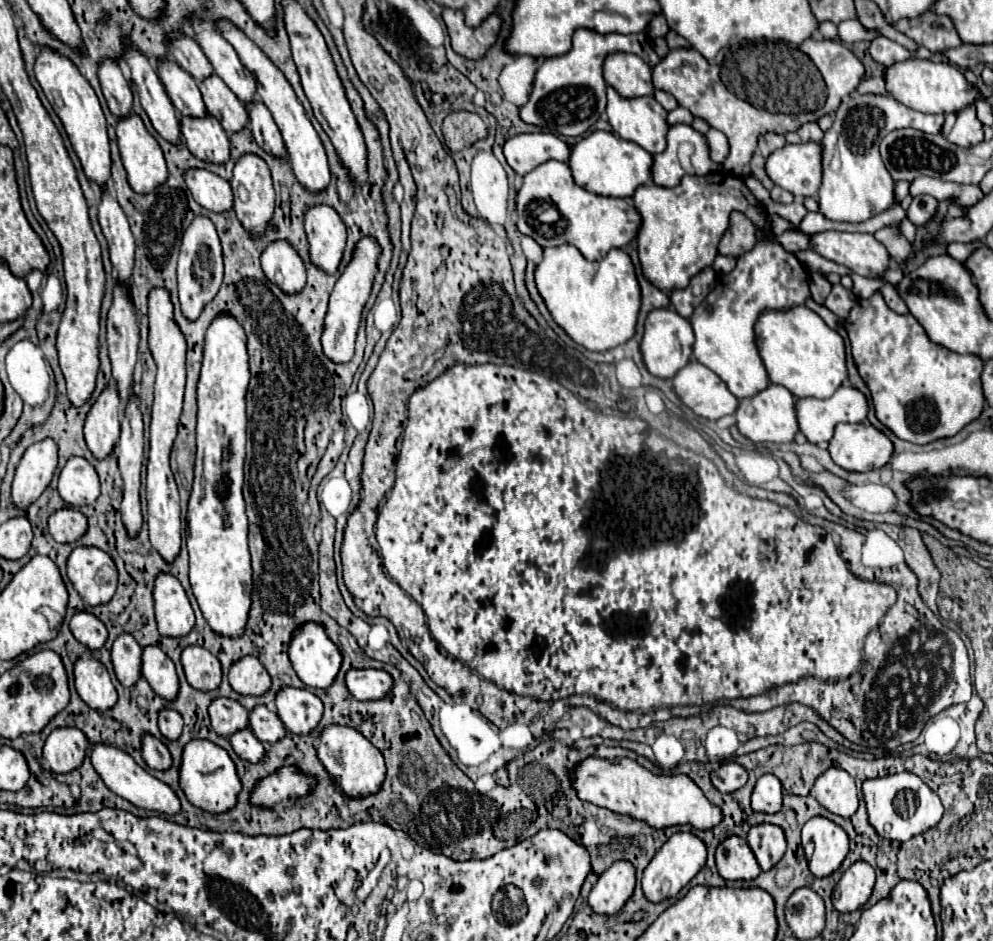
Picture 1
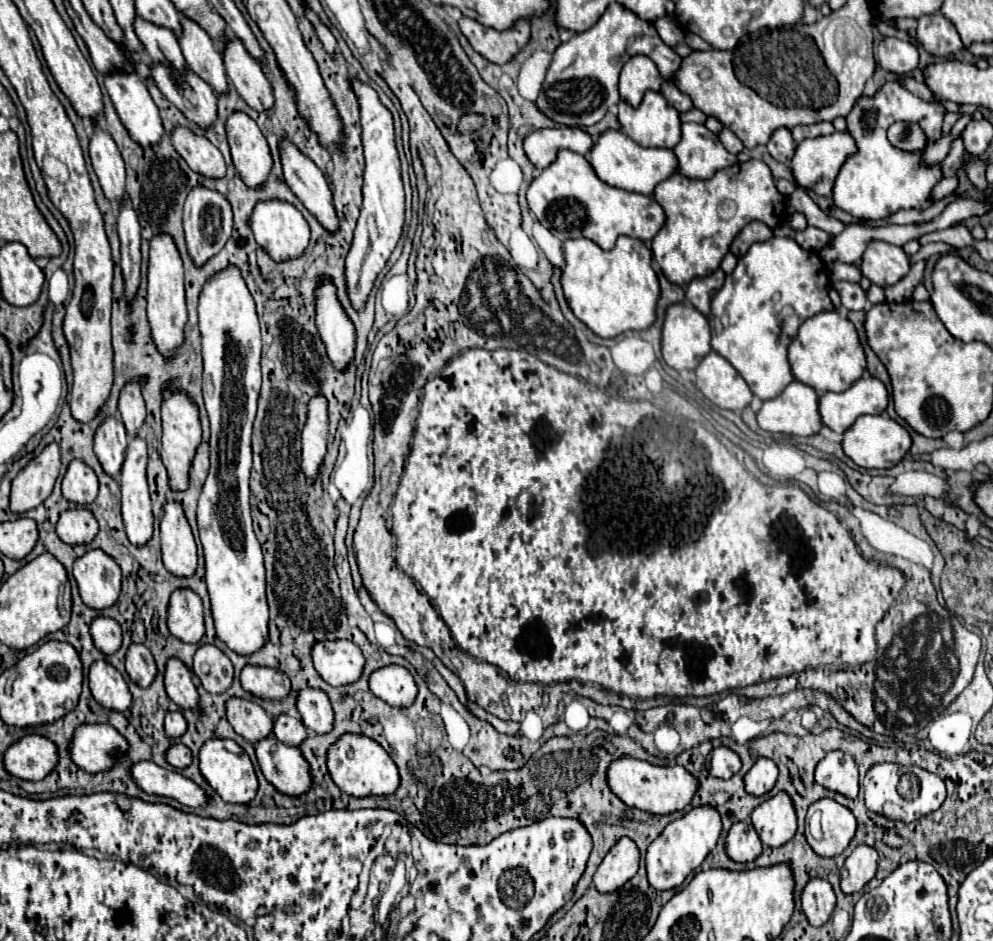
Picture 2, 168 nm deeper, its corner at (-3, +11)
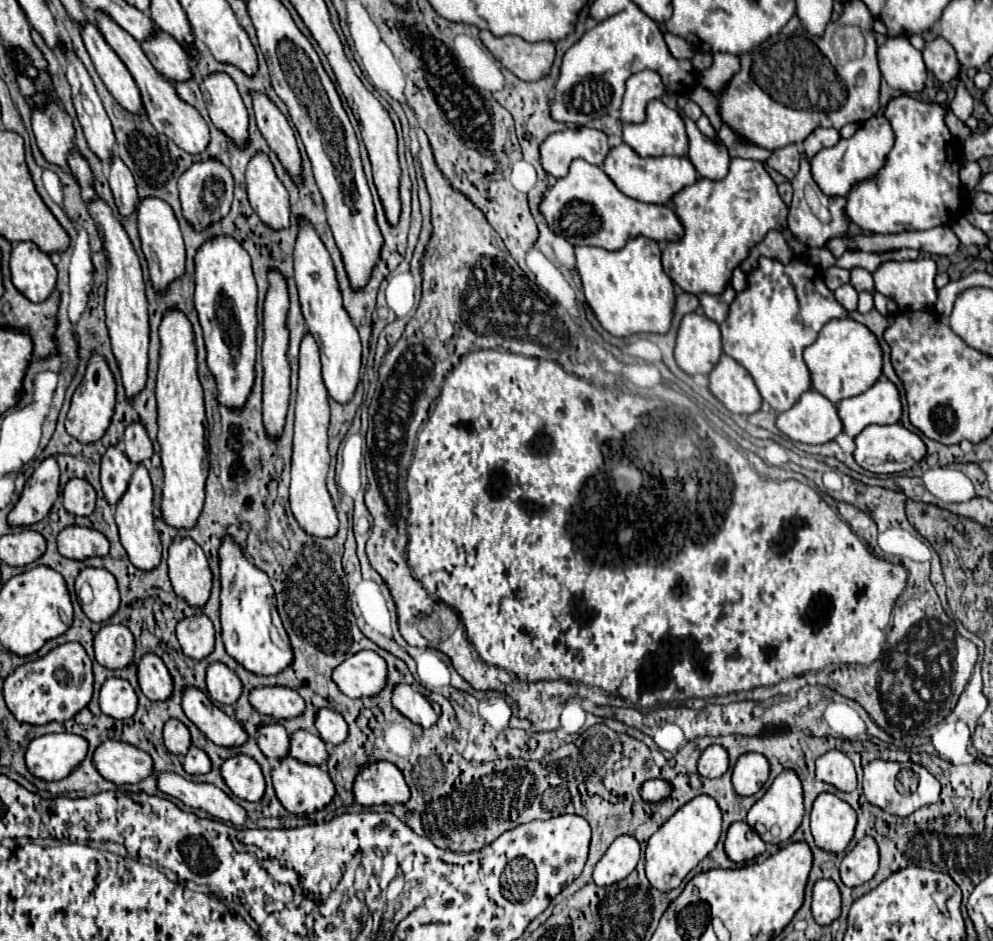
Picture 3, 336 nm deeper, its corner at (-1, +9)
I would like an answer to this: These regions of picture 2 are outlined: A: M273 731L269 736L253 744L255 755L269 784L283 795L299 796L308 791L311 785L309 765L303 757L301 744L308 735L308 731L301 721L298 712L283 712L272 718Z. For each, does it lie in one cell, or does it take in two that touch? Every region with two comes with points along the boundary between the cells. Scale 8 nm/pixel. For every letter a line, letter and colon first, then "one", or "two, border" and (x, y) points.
A: two, border (271, 734), (282, 743), (300, 746)

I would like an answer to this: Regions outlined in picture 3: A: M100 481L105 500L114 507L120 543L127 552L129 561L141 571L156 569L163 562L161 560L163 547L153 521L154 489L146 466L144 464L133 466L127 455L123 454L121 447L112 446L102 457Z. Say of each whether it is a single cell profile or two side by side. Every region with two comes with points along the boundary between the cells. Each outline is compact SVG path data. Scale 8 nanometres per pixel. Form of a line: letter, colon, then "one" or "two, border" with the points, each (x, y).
A: two, border (133, 466), (133, 472), (127, 488), (115, 506)

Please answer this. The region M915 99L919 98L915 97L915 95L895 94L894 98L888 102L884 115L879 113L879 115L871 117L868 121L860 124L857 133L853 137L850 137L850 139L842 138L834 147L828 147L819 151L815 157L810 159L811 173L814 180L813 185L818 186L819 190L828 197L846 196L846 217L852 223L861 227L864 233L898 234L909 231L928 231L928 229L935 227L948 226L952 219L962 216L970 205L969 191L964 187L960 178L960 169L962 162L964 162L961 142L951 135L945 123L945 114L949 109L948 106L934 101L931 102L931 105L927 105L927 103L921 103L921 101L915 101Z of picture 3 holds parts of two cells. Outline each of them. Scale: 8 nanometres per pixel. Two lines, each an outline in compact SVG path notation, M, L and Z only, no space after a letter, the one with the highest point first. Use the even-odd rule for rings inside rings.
M895 94L888 102L884 117L895 131L893 148L877 175L873 179L853 185L851 192L846 196L846 217L861 227L864 233L898 234L948 226L952 219L962 216L970 205L969 191L960 178L960 169L964 162L961 142L951 135L945 123L948 106L934 101L927 105L915 99L919 98L915 95Z
M875 115L860 124L850 139L842 138L834 147L825 148L810 159L813 185L828 197L847 196L856 183L873 179L883 167L895 142L895 131L884 115Z

